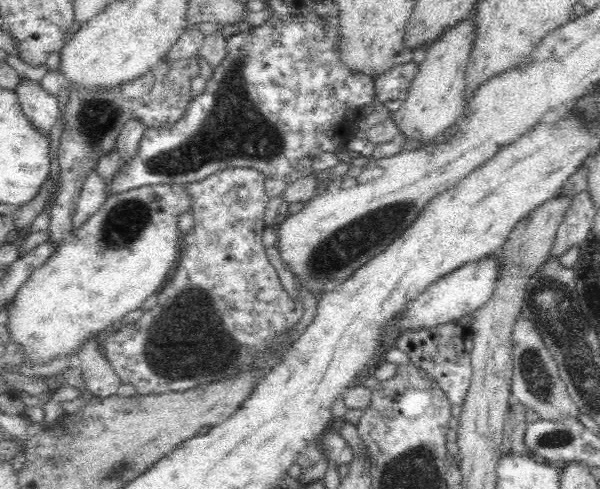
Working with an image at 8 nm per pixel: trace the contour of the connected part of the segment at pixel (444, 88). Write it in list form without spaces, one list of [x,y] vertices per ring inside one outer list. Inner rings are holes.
[[[470,17],[455,26],[448,28],[436,40],[425,46],[425,58],[418,64],[408,98],[396,111],[392,119],[408,140],[432,142],[446,128],[458,123],[465,114],[467,101],[465,79],[468,62],[476,32],[476,21]]]

